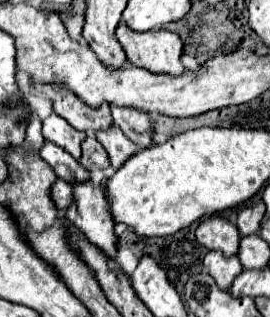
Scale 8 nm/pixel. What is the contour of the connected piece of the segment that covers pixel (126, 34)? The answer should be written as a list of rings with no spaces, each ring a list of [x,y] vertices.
[[[119,23],[115,34],[124,53],[128,55],[128,63],[132,63],[134,67],[174,77],[186,71],[180,63],[184,43],[176,33],[166,29],[138,33],[130,31],[124,23]]]

